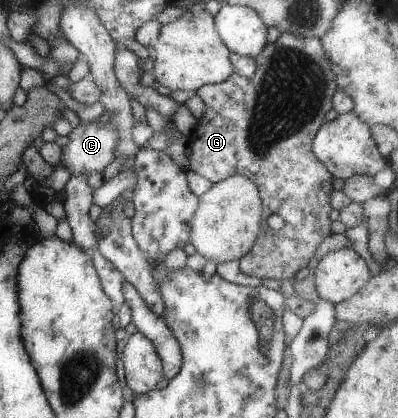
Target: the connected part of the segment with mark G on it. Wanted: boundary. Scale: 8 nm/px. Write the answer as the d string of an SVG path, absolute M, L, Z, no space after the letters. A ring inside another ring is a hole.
M282 32L276 41L268 42L264 46L264 49L255 57L255 62L257 68L252 77L245 78L238 74L232 74L226 81L217 84L206 84L196 90L196 93L204 100L205 110L201 114L200 119L198 119L198 127L196 127L194 134L190 138L190 170L202 175L202 177L212 181L214 184L224 181L230 176L242 176L247 177L258 186L261 204L263 205L260 231L248 256L239 259L239 268L244 275L250 275L254 278L260 277L262 279L279 279L282 281L294 278L298 271L308 266L308 262L316 253L320 243L331 235L330 224L332 219L330 219L330 210L332 207L330 201L334 191L332 187L333 175L314 155L312 144L314 137L316 137L316 132L325 122L324 115L333 108L333 95L338 87L335 73L332 71L332 64L328 59L328 54L324 51L320 38L305 38L294 35L292 32ZM270 215L281 215L283 217L285 223L280 230L273 230L268 226L266 220Z

